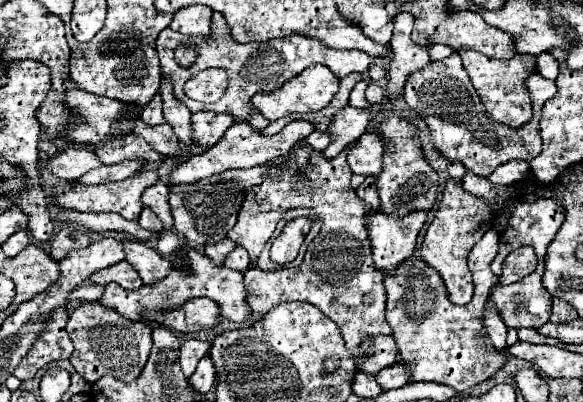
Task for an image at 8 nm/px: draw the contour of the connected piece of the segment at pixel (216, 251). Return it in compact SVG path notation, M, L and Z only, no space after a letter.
M225 237L225 239L217 241L217 243L207 243L207 245L203 247L203 251L205 251L205 255L207 255L209 259L213 259L213 261L219 263L219 265L223 265L223 259L225 259L227 253L233 251L235 247L237 247L237 243L231 241L229 237Z

